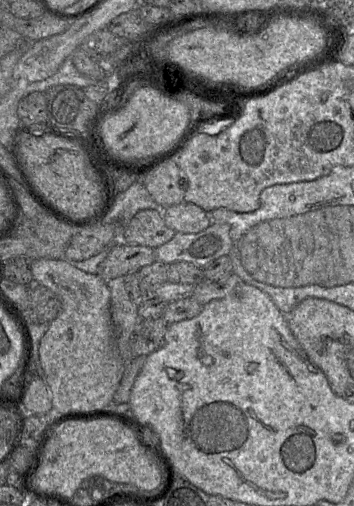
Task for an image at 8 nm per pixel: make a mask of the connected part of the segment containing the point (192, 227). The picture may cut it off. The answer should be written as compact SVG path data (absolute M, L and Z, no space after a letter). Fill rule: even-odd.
M183 201L161 210L166 226L175 232L199 233L212 223L209 213L193 203Z

